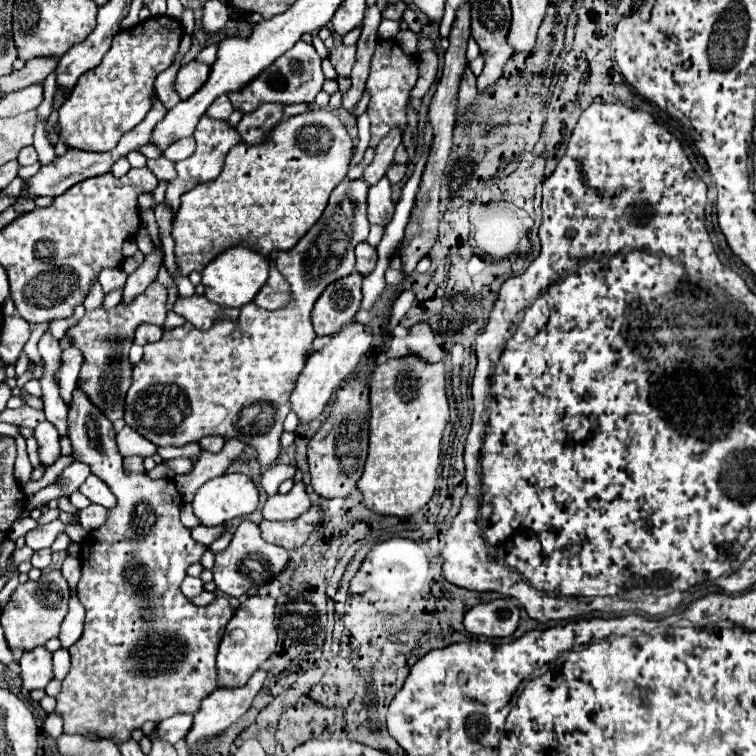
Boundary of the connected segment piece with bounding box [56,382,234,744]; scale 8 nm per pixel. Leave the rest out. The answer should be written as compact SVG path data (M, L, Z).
M80 382L76 384L74 392L72 392L72 404L68 408L68 436L72 440L72 450L74 450L74 458L80 460L80 462L86 462L90 464L92 468L92 474L96 474L100 480L104 480L112 494L118 498L118 504L108 510L108 520L92 530L84 542L82 542L82 578L80 578L80 584L78 584L78 598L82 602L82 606L86 608L86 622L84 622L84 632L80 636L80 640L70 646L70 656L72 656L72 666L70 666L70 672L68 676L62 680L62 690L60 694L56 696L56 712L62 716L64 720L64 734L98 734L102 738L110 738L114 740L116 744L122 744L126 740L130 740L130 734L132 730L136 728L142 728L144 722L148 720L154 720L154 722L160 722L164 718L170 718L174 714L196 714L200 710L200 702L202 698L206 698L210 692L216 690L216 654L218 654L218 644L222 640L222 634L224 634L224 628L230 620L230 616L234 614L228 600L226 598L216 598L212 604L208 606L196 606L192 604L180 590L180 584L182 580L186 578L186 568L190 564L196 564L202 560L204 552L208 550L204 544L196 542L192 536L190 536L190 530L180 522L180 504L182 504L182 496L178 494L176 486L174 486L174 480L170 478L162 478L162 480L152 480L148 478L146 474L126 474L122 470L122 456L118 454L116 450L116 432L112 428L112 422L100 412L100 408L96 408L92 404L92 400L86 396L86 392L82 390Z

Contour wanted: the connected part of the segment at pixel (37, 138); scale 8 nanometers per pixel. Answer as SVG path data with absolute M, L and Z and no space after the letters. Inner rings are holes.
M38 122L34 133L34 147L38 154L38 160L42 165L50 164L55 158L55 147L48 140L48 135L43 122Z

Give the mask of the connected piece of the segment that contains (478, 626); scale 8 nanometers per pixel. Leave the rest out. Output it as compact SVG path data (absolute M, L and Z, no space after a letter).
M498 598L472 606L464 616L464 626L470 634L502 638L512 636L520 620L520 610L512 598Z

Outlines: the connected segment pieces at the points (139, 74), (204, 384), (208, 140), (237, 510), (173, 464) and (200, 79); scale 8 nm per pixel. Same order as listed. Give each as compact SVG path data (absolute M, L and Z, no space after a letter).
M152 16L124 32L118 32L102 62L90 72L86 72L86 76L78 78L72 94L60 106L58 122L62 126L62 140L72 148L90 152L108 152L116 148L118 140L136 124L140 124L146 112L150 110L150 96L154 94L154 78L174 62L180 40L182 40L182 26L178 20L170 16Z
M364 178L342 180L332 190L324 214L306 232L306 236L292 250L280 250L276 254L276 266L284 270L284 278L288 280L294 294L286 308L270 312L250 302L240 308L239 322L236 324L218 322L206 332L186 322L184 326L164 330L164 336L158 342L148 344L144 358L132 370L132 386L124 404L126 424L158 446L184 446L210 434L218 434L222 438L238 438L244 444L256 448L258 464L262 468L276 464L280 452L282 422L290 412L288 398L300 370L304 368L304 356L316 336L310 324L310 308L326 284L354 272L354 248L358 242L366 240L370 228L366 204L368 188L370 184Z
M206 114L198 122L196 132L194 132L194 138L196 138L196 150L194 150L194 154L190 158L186 158L186 160L176 162L178 176L170 182L170 186L166 190L166 202L172 206L174 212L178 210L180 196L184 192L192 190L198 184L204 184L204 182L214 180L222 172L222 166L224 166L224 160L226 160L228 150L232 146L236 146L236 144L242 144L242 138L240 138L240 134L238 134L238 130L234 126L230 126L226 120L216 120L216 118L210 118Z
M222 474L210 478L196 492L192 506L204 526L216 526L254 512L258 506L258 488L246 474Z
M183 457L164 461L163 464L173 469L176 474L184 474L186 472L190 472L190 470L192 470L192 468L194 467L194 463L190 458Z
M190 62L182 66L176 74L174 90L180 94L180 98L190 98L206 82L208 72L210 72L210 66L202 62Z

